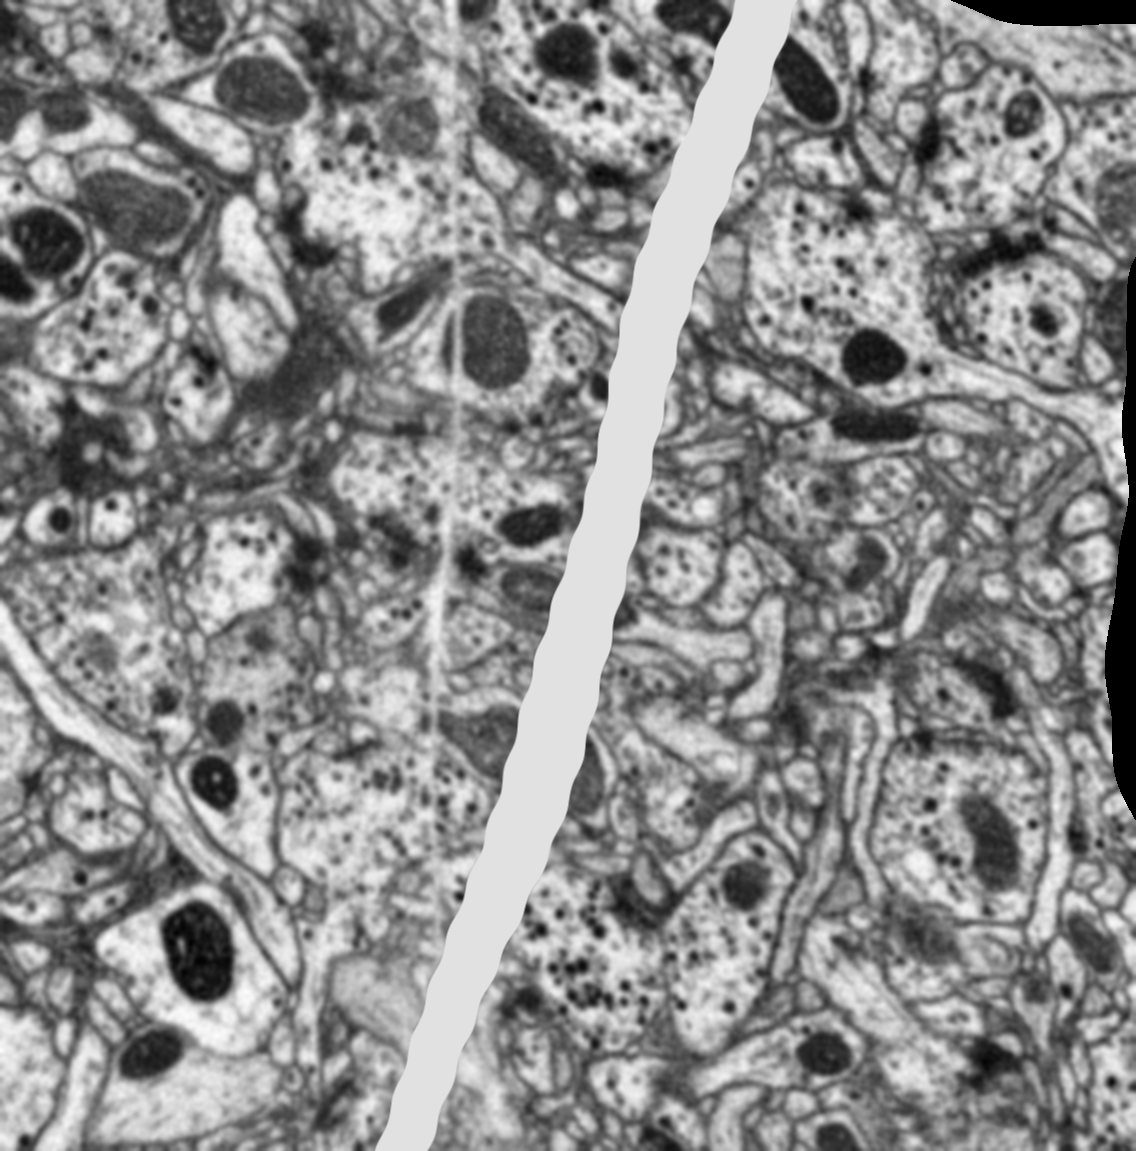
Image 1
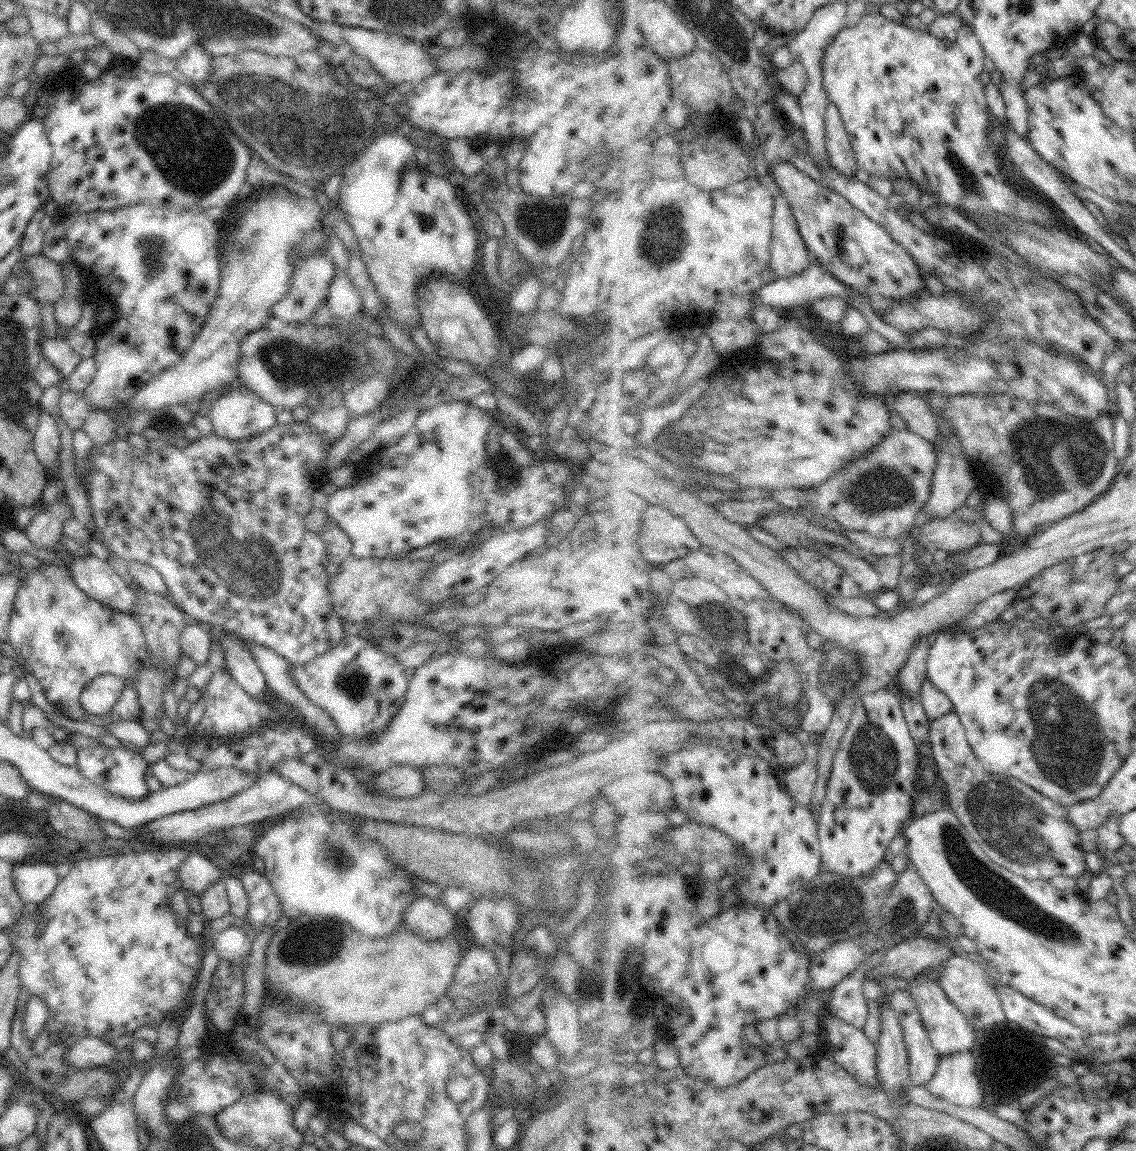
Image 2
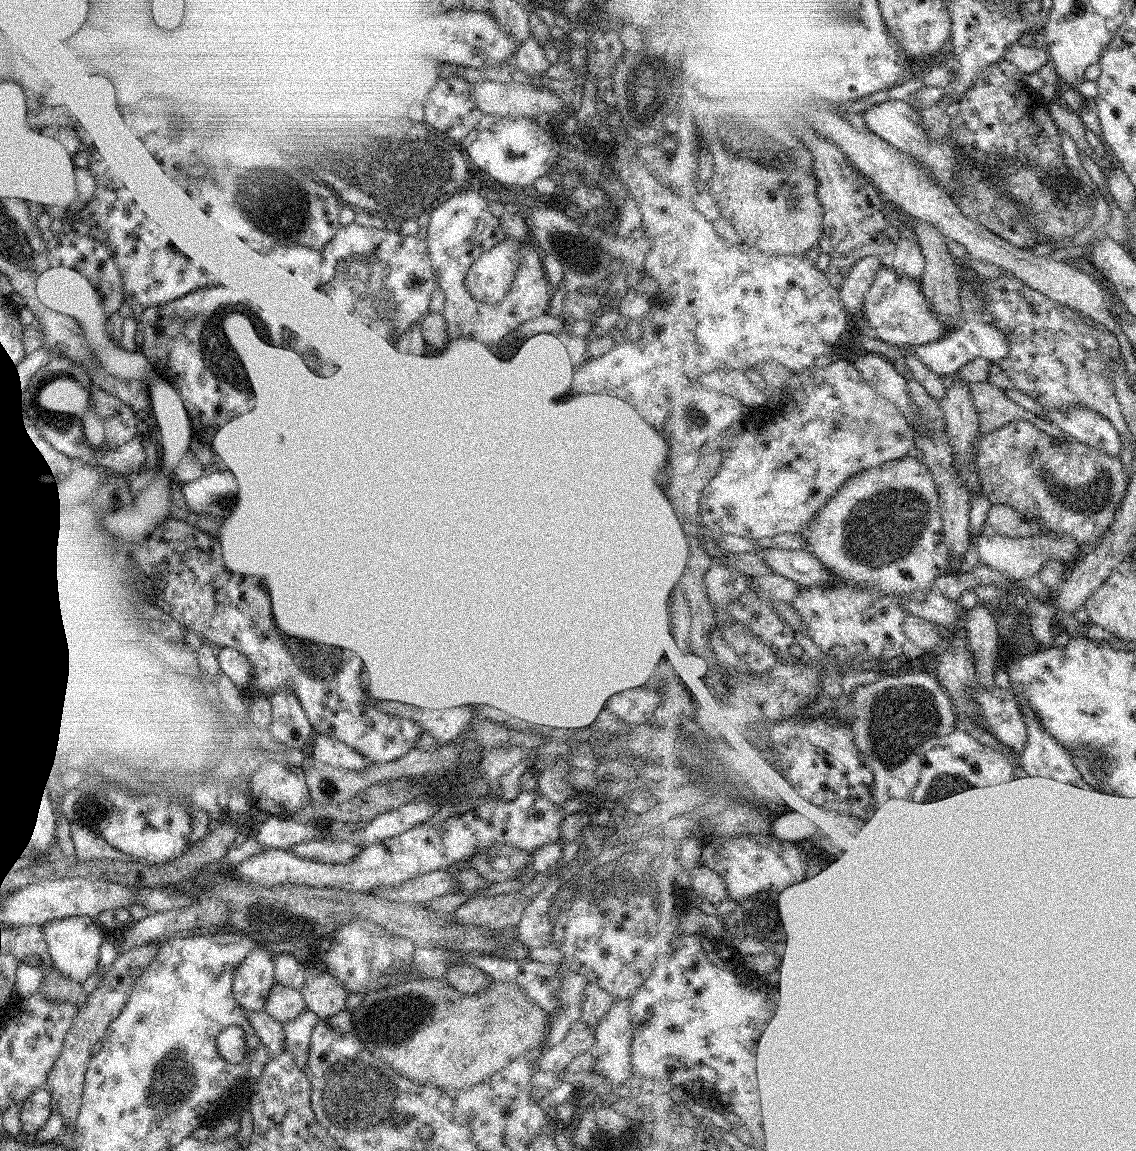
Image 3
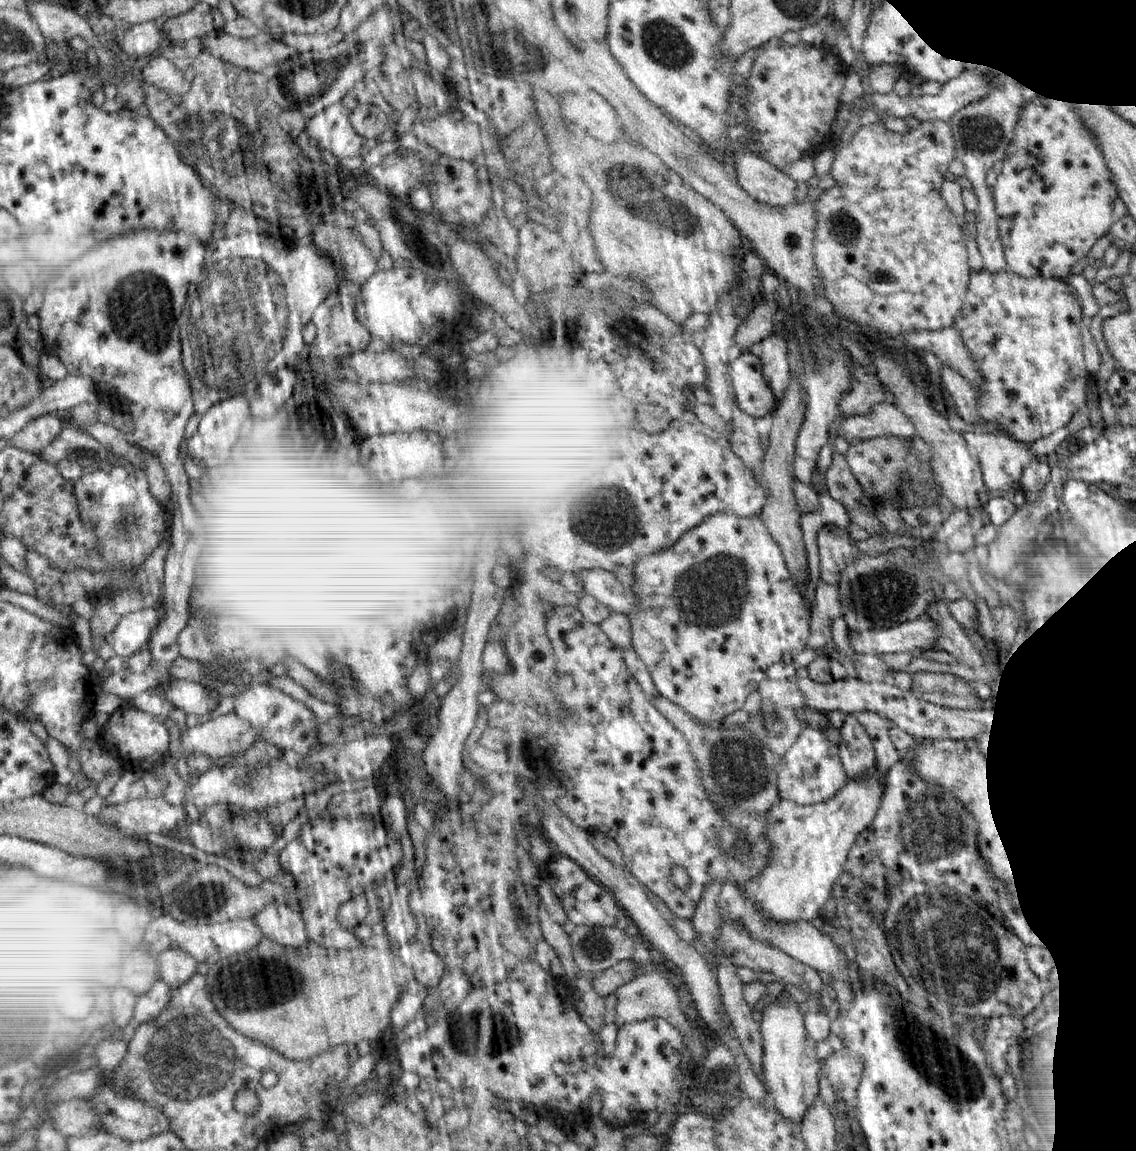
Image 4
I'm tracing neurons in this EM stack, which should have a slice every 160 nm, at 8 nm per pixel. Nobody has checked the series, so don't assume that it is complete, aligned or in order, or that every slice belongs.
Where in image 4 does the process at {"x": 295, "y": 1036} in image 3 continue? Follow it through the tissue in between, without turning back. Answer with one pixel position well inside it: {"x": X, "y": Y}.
{"x": 154, "y": 1001}

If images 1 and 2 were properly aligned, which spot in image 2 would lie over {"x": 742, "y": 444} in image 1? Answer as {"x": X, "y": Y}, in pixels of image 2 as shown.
{"x": 881, "y": 310}

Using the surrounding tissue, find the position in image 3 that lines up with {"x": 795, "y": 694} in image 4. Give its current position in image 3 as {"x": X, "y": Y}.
{"x": 954, "y": 628}

